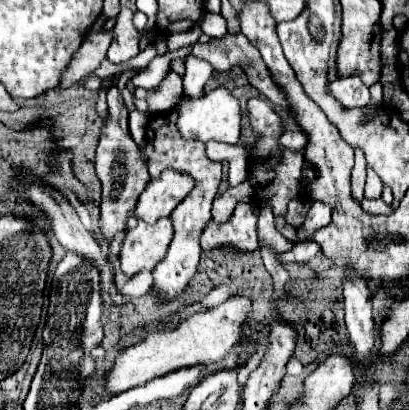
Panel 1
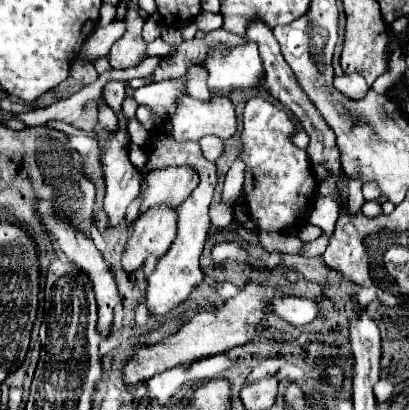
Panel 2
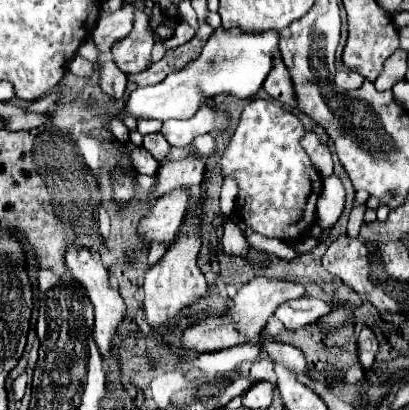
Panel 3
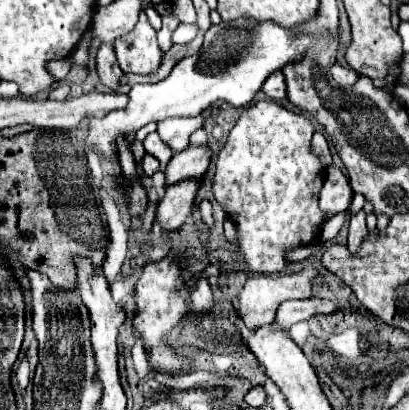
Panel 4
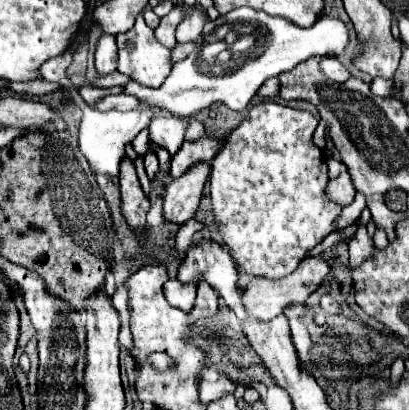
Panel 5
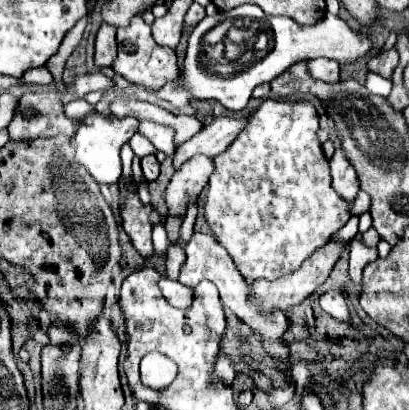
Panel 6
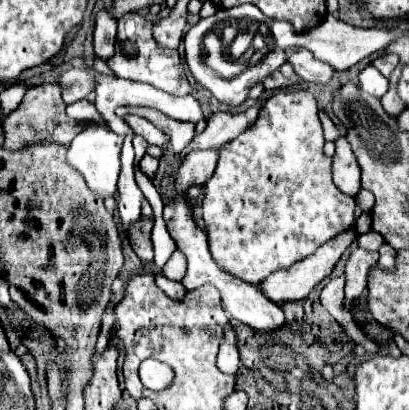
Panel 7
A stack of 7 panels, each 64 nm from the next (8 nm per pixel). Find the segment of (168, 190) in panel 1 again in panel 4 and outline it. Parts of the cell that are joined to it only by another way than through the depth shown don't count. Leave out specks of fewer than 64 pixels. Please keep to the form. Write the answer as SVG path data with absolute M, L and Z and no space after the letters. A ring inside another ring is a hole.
M200 144L200 146L186 146L182 152L174 154L172 160L166 166L166 186L186 180L186 178L200 178L204 176L208 164L212 158L212 150L208 148L208 144Z

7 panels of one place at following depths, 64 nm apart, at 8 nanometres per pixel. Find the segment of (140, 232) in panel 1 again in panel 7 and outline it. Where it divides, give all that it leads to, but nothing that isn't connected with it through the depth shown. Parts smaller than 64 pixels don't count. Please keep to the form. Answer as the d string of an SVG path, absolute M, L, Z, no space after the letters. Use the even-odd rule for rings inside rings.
M218 148L216 150L194 150L194 152L190 152L184 158L184 162L176 174L176 190L182 192L194 184L202 186L212 176L212 172L218 164L218 156L220 156Z

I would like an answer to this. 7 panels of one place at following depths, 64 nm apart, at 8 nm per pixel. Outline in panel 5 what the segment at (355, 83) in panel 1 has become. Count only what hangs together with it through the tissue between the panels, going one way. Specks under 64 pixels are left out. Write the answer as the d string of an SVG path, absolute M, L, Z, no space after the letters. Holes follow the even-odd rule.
M322 58L320 70L332 80L332 82L344 82L350 78L350 72L338 62L338 58Z

